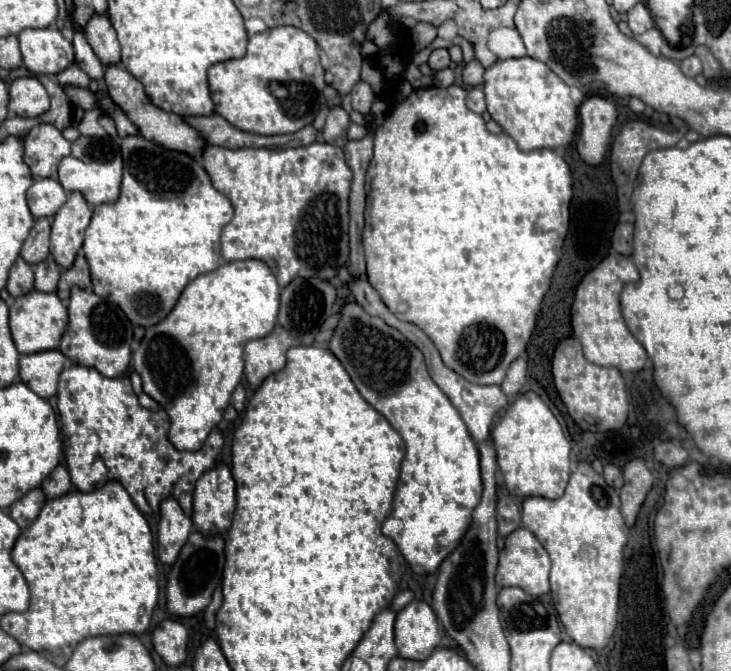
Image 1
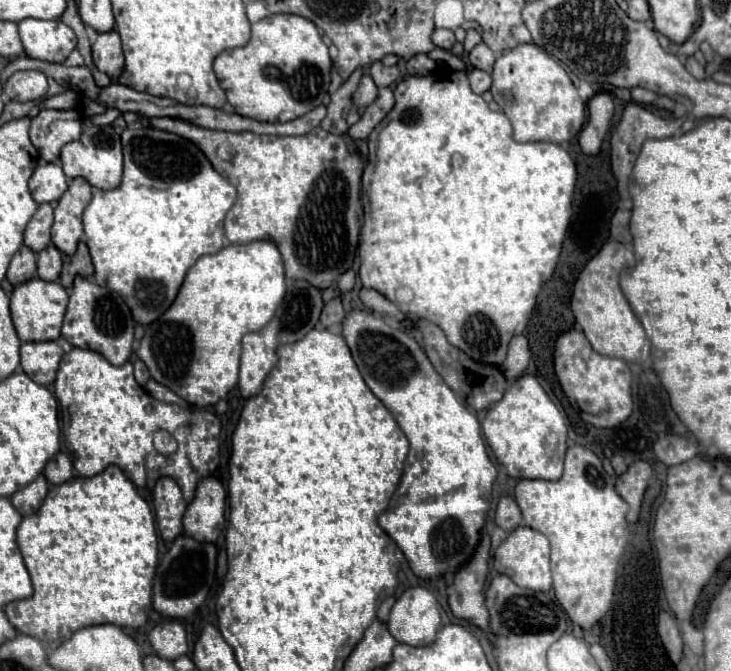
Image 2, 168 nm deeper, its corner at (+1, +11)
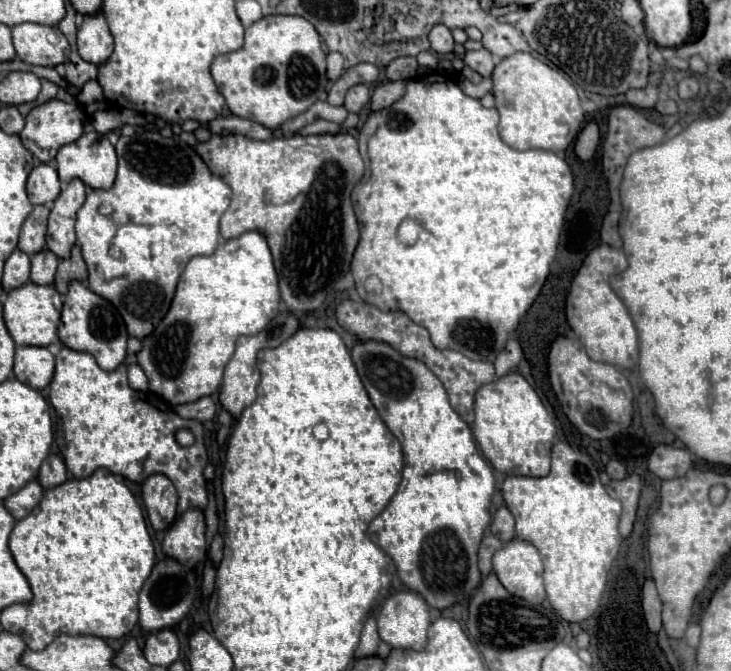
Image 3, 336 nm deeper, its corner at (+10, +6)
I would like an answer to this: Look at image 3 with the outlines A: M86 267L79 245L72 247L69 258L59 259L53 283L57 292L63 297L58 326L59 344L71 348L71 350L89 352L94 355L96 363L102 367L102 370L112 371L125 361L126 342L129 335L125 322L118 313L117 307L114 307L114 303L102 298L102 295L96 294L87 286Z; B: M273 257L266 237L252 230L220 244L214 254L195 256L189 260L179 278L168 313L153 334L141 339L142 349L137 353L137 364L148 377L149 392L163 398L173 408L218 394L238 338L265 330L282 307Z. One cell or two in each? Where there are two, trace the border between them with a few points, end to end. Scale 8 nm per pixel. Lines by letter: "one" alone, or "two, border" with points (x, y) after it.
A: two, border (85, 283), (73, 279), (67, 285), (67, 292), (63, 297)
B: one

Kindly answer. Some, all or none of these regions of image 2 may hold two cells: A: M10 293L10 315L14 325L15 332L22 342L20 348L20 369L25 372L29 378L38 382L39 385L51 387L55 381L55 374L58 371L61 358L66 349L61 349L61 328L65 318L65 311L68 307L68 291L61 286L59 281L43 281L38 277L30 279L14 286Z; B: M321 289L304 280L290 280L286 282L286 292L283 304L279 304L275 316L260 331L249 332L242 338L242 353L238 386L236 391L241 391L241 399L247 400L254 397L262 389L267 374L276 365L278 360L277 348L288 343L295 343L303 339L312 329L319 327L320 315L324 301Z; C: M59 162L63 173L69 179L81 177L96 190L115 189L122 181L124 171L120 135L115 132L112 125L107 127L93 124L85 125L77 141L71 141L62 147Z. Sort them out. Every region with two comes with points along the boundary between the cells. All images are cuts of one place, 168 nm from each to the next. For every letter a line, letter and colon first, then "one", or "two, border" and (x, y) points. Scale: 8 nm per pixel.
A: two, border (60, 341), (54, 339), (22, 342)
B: one
C: one

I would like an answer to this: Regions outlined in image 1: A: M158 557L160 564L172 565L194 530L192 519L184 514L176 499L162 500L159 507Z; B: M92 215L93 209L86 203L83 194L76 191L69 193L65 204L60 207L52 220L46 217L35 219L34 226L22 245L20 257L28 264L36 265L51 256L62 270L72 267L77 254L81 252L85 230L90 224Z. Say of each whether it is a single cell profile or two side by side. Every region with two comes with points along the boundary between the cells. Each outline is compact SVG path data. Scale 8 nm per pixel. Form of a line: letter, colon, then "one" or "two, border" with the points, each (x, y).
A: one
B: two, border (51, 220), (48, 249), (50, 255)

